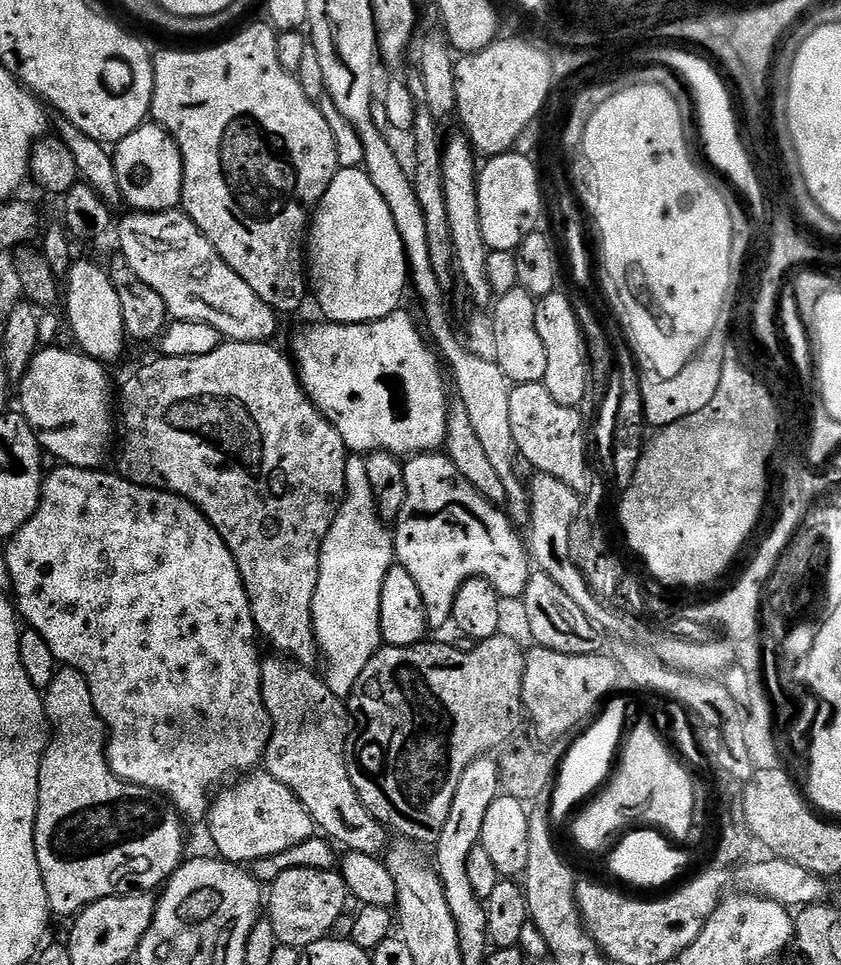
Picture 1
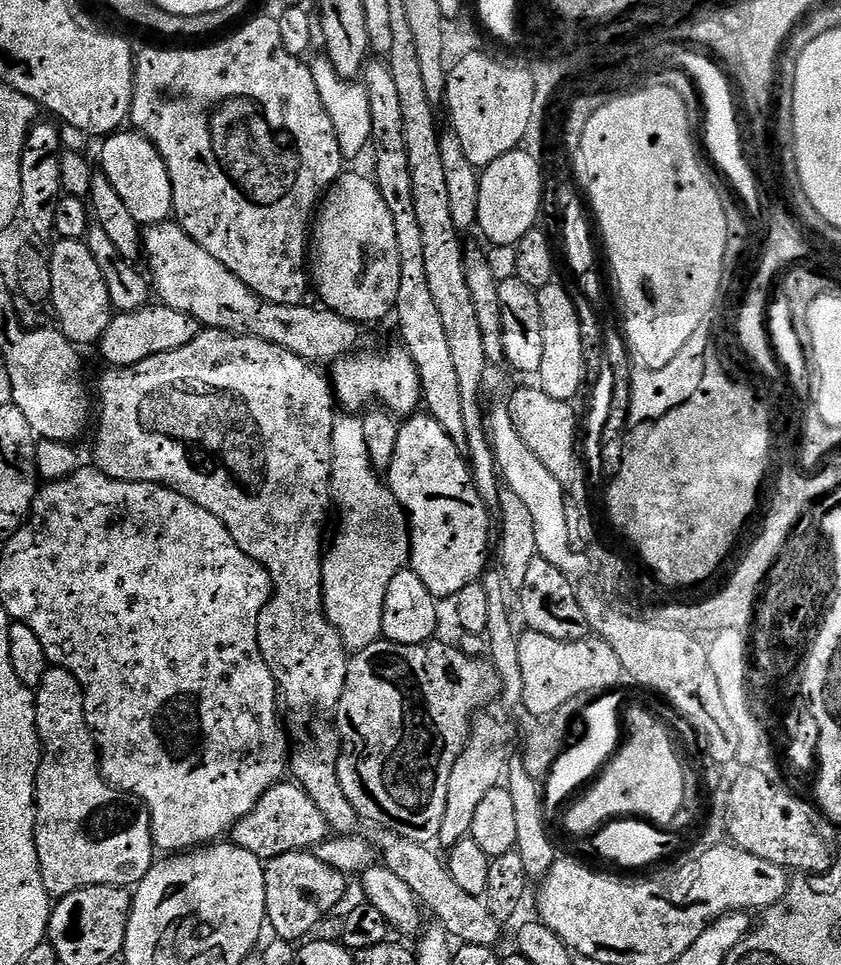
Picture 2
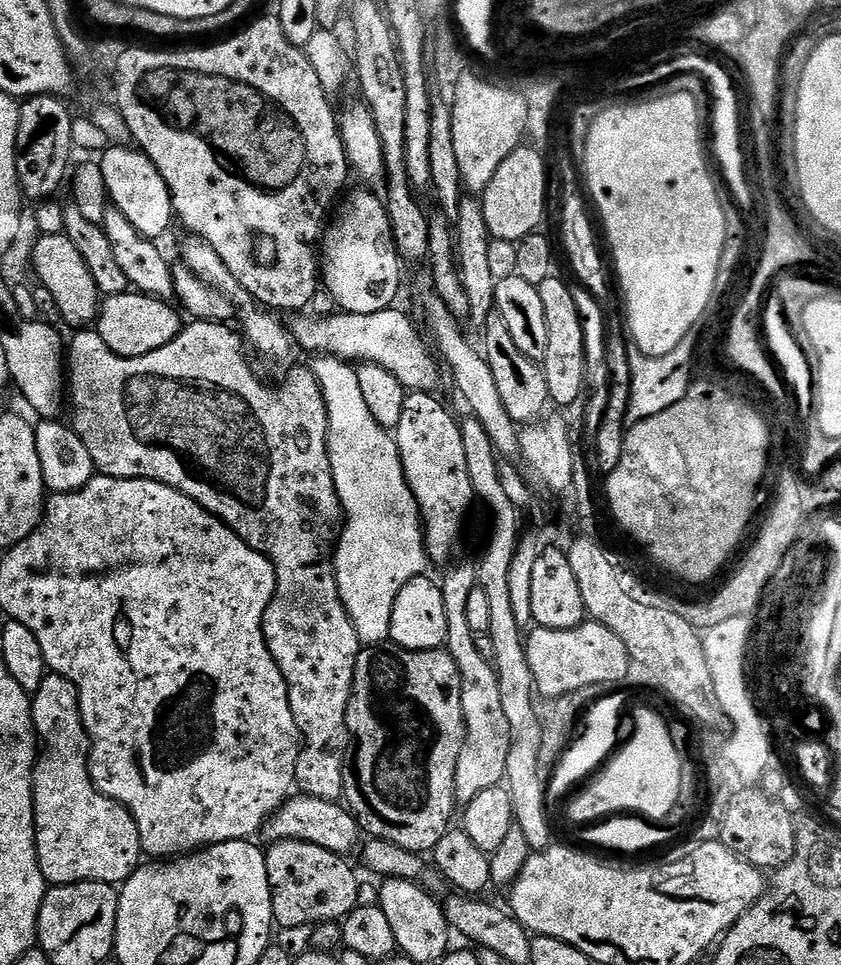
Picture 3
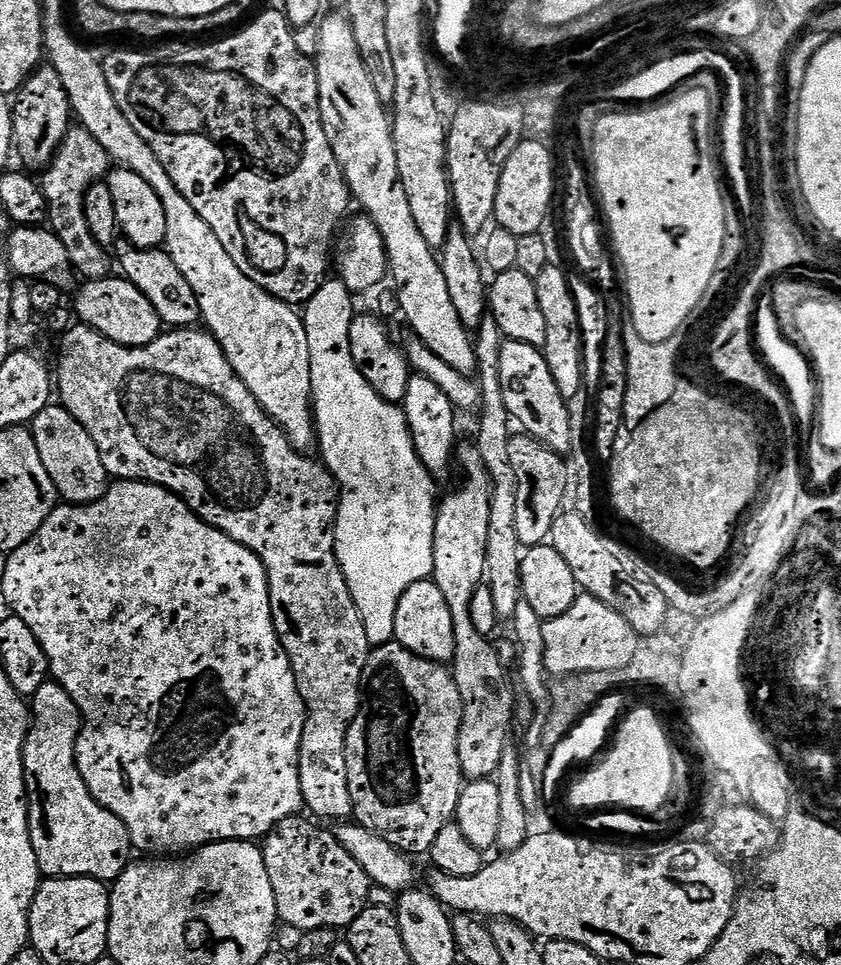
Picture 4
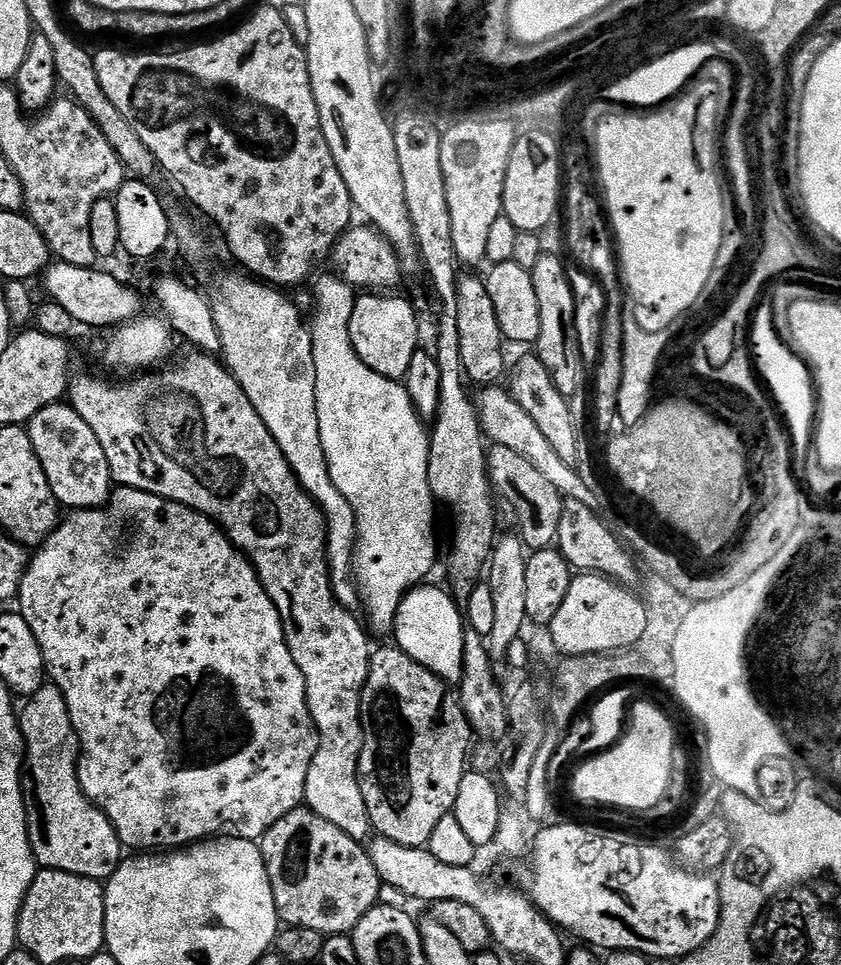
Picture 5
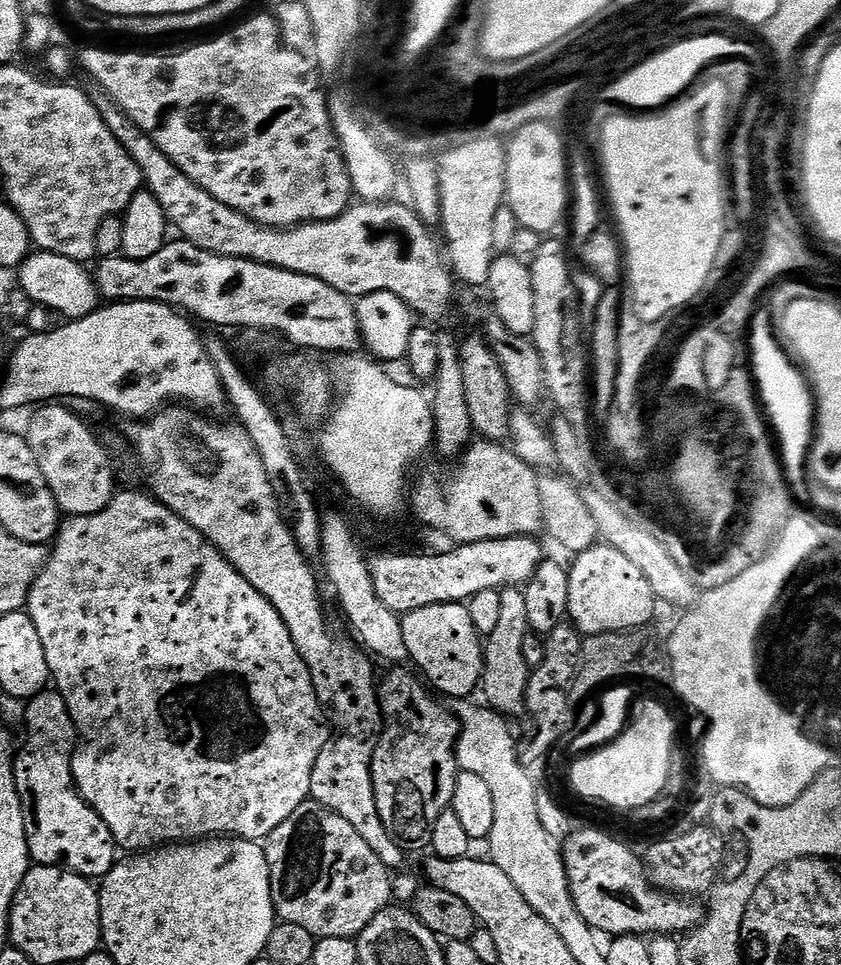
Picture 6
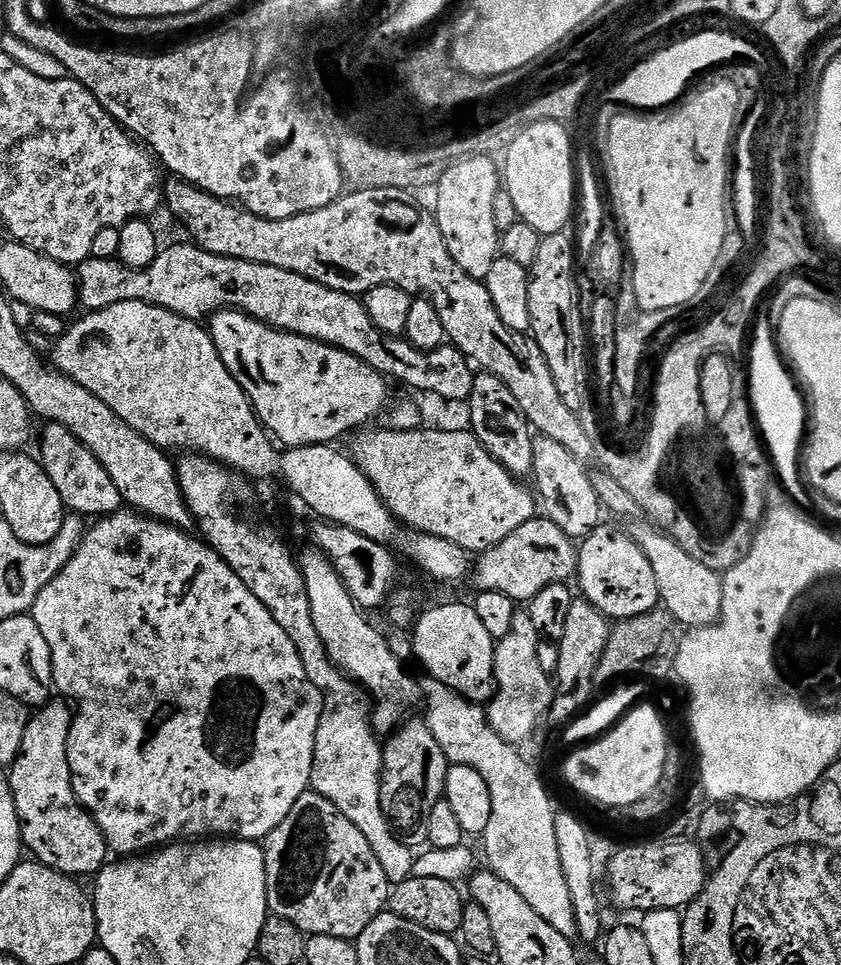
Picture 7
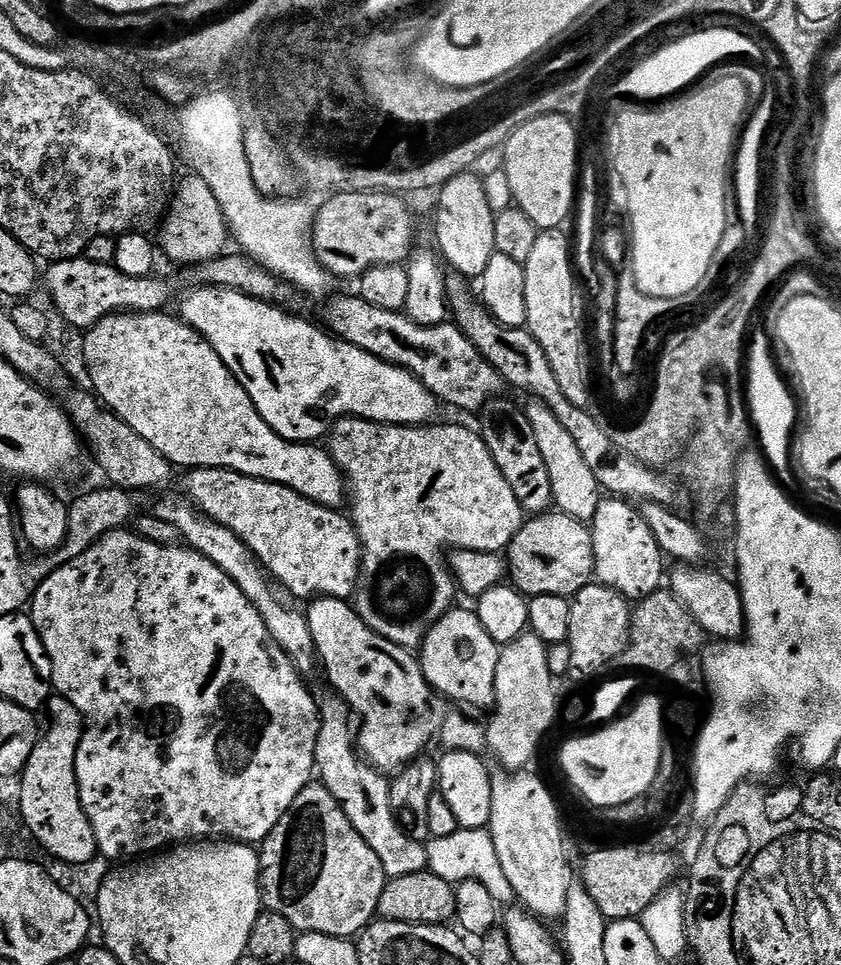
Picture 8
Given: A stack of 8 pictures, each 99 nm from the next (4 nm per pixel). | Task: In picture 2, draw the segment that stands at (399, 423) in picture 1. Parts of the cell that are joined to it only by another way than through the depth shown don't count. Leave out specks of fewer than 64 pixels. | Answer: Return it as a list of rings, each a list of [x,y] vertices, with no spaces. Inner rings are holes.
[[[403,347],[390,348],[386,354],[356,350],[331,365],[330,383],[341,409],[360,414],[373,406],[383,406],[397,418],[407,418],[421,407],[420,375]]]

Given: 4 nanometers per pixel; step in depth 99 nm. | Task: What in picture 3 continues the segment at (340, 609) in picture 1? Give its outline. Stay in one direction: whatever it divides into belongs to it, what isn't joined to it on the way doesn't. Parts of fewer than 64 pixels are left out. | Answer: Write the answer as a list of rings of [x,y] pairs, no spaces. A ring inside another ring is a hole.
[[[325,354],[313,360],[316,361],[311,361],[310,367],[318,378],[328,411],[328,453],[343,516],[342,531],[334,544],[338,594],[346,606],[348,617],[354,622],[354,630],[358,630],[361,645],[380,646],[390,637],[390,618],[402,586],[429,571],[424,519],[406,482],[395,435],[383,428],[374,414],[370,414],[370,406],[366,406],[366,398],[362,398],[362,386],[358,386],[356,368],[347,360]]]

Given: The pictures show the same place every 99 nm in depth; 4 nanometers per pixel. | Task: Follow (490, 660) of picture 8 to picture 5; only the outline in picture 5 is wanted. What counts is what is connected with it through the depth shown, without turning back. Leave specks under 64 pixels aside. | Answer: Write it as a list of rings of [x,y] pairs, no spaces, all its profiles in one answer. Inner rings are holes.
[[[417,586],[402,598],[394,629],[395,647],[401,648],[414,662],[426,666],[449,686],[459,685],[464,677],[464,630],[466,616],[451,591]]]

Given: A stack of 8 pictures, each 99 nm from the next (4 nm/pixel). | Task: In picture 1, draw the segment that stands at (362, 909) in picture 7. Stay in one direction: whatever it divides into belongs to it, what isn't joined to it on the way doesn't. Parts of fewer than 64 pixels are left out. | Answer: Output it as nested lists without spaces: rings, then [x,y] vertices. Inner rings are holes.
[[[299,868],[298,870],[286,870],[284,874],[278,874],[278,878],[274,883],[267,885],[266,888],[266,919],[274,926],[274,934],[276,935],[277,945],[285,944],[291,948],[306,949],[309,948],[314,942],[325,939],[331,933],[334,922],[338,922],[340,916],[345,915],[346,900],[350,895],[343,875],[336,870],[306,870],[305,868]]]

